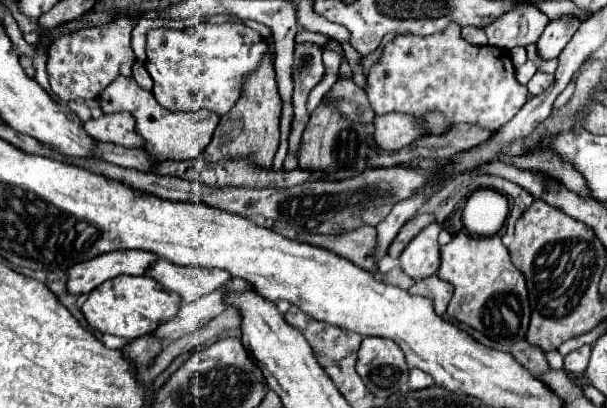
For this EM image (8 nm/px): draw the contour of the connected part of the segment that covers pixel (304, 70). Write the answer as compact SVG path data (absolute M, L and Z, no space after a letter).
M296 43L294 49L294 67L292 67L292 79L294 79L294 121L292 121L292 131L290 131L290 149L284 161L286 170L298 165L296 161L296 151L300 151L302 143L302 131L306 129L308 123L308 113L306 113L306 99L310 89L320 81L320 71L322 71L322 47L318 43Z

